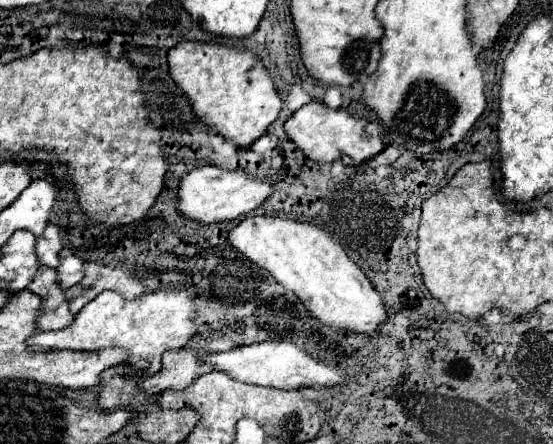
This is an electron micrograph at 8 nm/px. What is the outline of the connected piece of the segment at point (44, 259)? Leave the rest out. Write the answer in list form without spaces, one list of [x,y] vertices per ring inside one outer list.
[[[48,225],[44,233],[36,241],[36,257],[40,257],[40,265],[56,267],[58,265],[58,253],[62,249],[60,241],[60,229],[56,225]]]

